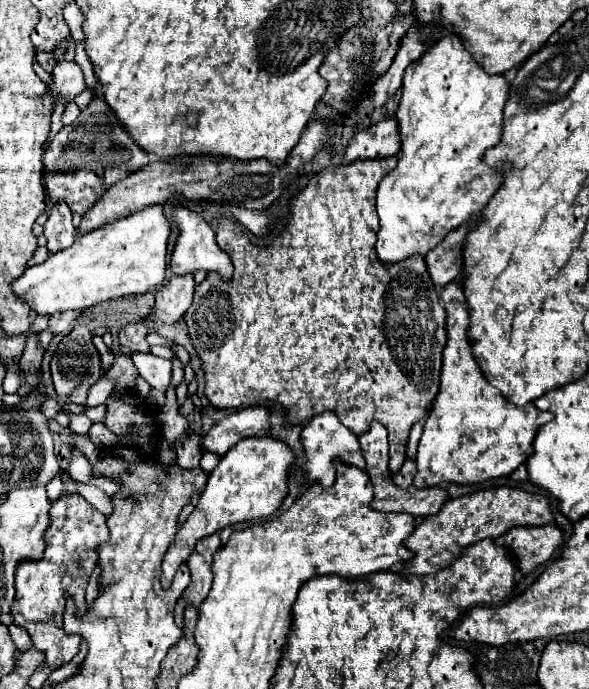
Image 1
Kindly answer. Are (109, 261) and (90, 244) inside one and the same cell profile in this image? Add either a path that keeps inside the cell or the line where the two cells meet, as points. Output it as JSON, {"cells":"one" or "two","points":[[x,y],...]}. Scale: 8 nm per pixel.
{"cells":"one","points":[[100,252]]}

